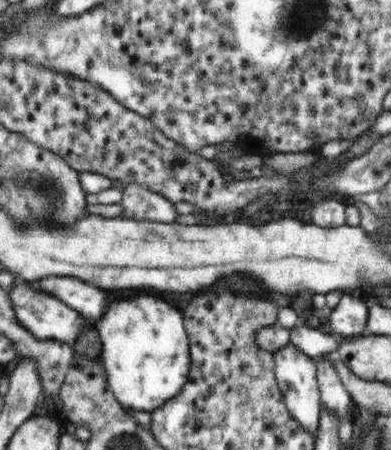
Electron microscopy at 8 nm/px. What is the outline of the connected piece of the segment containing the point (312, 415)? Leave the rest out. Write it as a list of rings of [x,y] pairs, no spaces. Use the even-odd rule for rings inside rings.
[[[287,343],[283,349],[277,349],[273,353],[275,364],[275,377],[278,386],[282,390],[282,396],[288,412],[295,421],[302,425],[307,433],[315,434],[319,429],[319,413],[322,403],[320,402],[320,389],[316,378],[317,366],[314,358],[299,351],[292,343]]]

